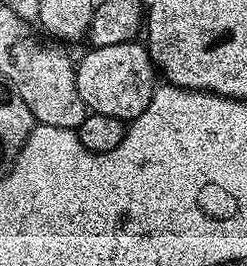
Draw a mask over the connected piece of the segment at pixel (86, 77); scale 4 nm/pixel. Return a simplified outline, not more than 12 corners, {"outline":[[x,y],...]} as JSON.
{"outline":[[140,41],[76,59],[86,111],[128,124],[159,74]]}

